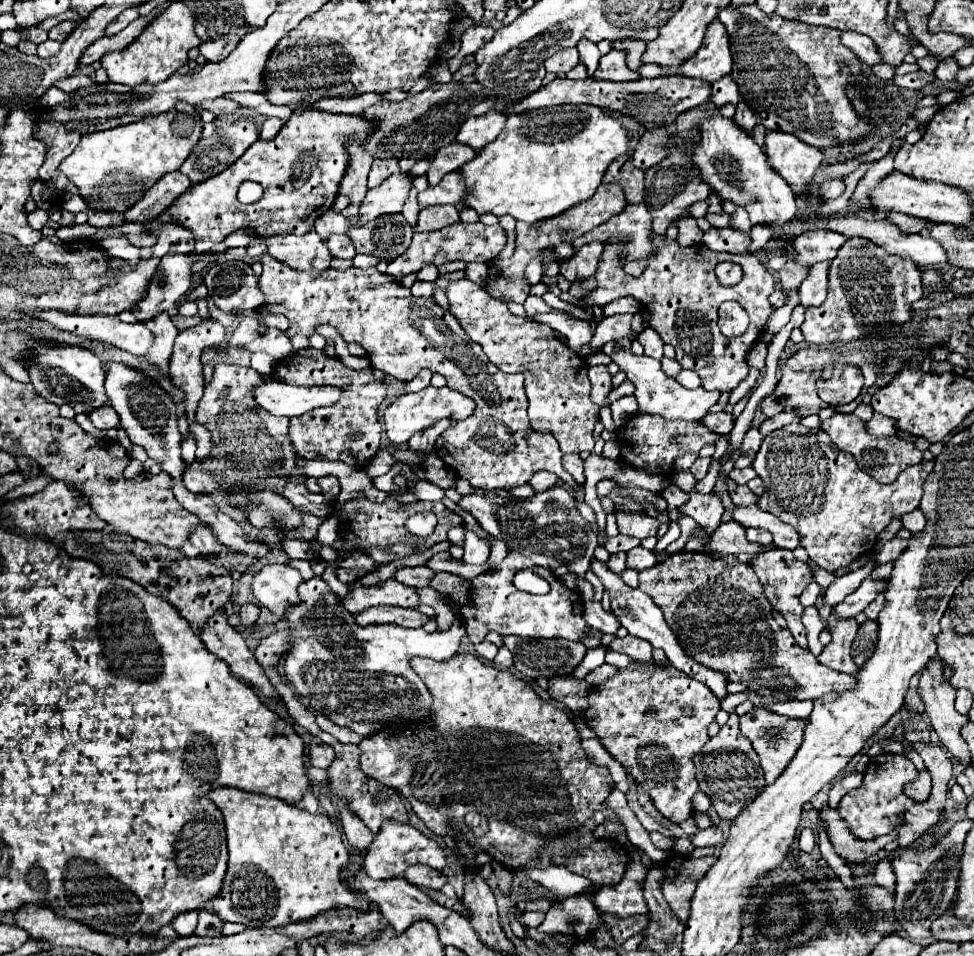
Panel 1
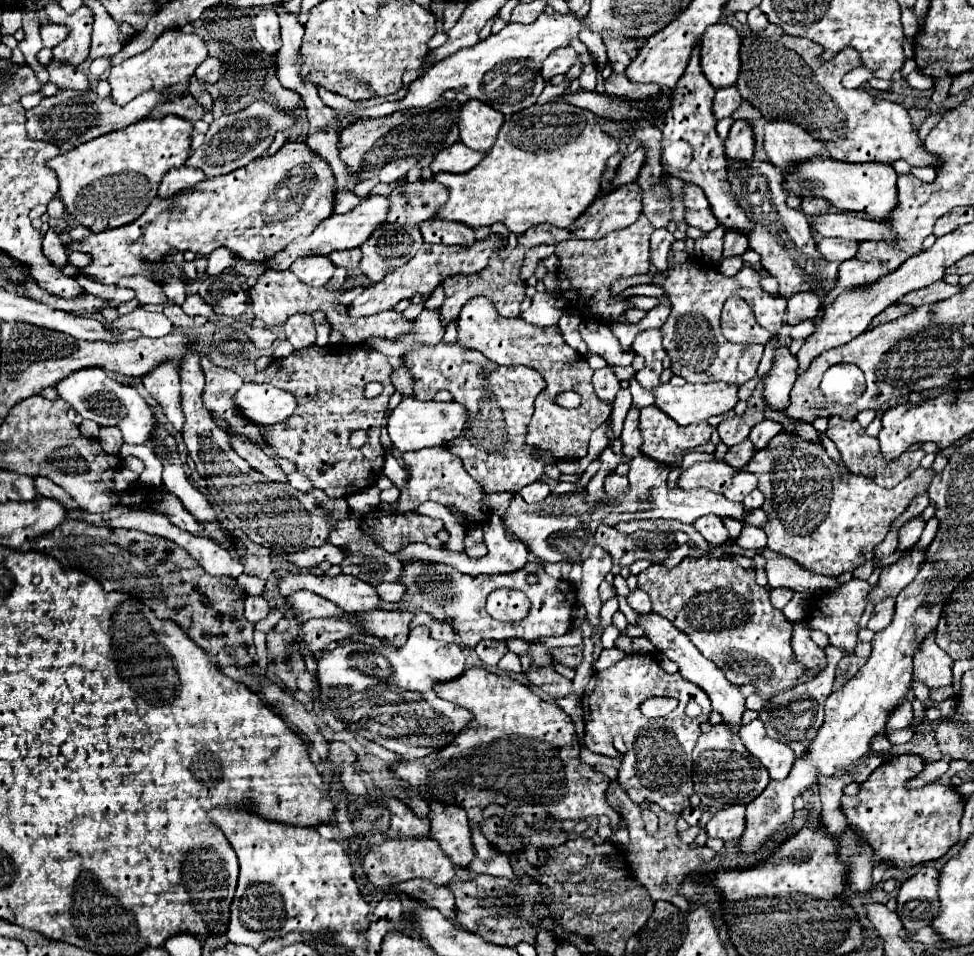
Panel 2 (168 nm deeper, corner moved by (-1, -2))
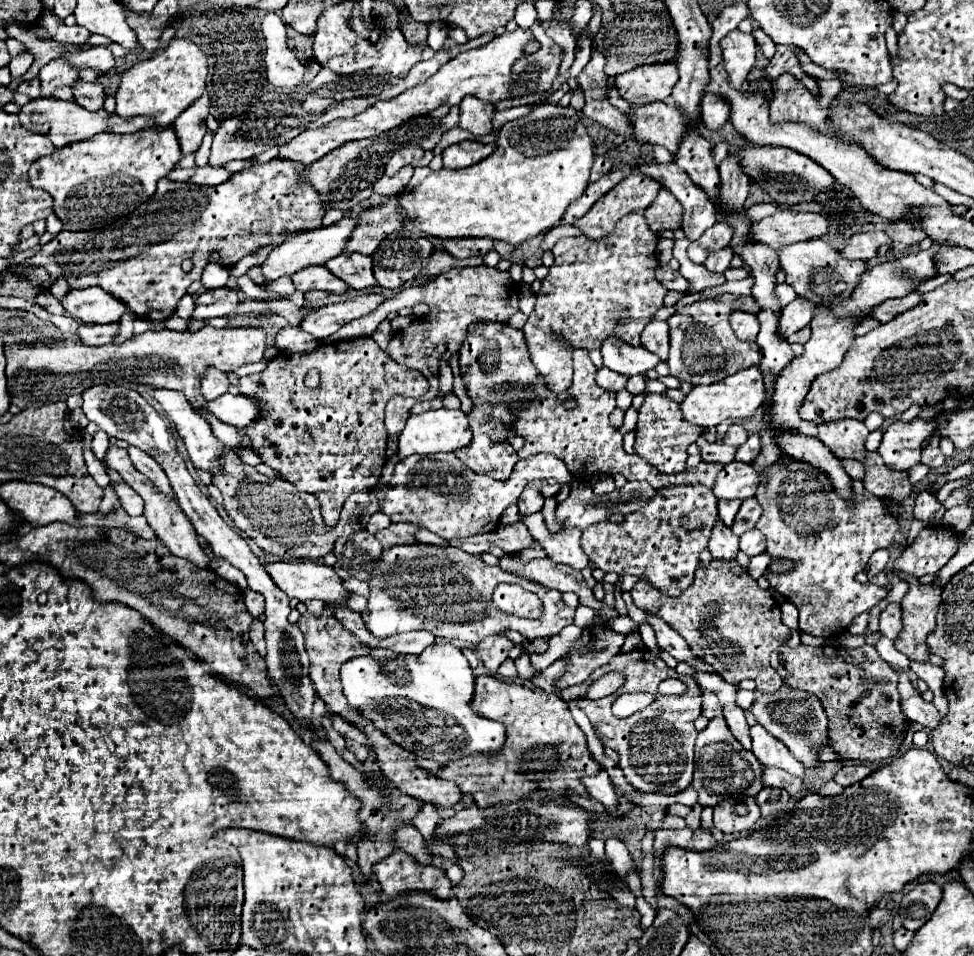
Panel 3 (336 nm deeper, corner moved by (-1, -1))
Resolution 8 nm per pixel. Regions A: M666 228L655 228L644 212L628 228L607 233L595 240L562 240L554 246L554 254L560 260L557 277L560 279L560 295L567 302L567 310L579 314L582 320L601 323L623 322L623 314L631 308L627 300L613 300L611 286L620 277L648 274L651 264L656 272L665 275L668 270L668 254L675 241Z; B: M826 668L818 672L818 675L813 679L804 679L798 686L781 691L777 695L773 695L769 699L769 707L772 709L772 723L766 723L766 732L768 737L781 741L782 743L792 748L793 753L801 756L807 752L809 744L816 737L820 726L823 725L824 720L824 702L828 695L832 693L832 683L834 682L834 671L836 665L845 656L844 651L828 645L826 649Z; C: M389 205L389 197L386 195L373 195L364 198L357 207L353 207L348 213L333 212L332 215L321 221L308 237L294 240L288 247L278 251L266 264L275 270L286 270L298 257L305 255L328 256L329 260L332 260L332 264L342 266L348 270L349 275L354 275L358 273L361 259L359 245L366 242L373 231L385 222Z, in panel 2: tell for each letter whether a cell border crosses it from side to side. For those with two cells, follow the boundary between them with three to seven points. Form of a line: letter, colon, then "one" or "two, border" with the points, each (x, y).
A: two, border (655, 228), (649, 236), (649, 261), (651, 263)
B: one
C: two, border (358, 247), (332, 250), (327, 255)

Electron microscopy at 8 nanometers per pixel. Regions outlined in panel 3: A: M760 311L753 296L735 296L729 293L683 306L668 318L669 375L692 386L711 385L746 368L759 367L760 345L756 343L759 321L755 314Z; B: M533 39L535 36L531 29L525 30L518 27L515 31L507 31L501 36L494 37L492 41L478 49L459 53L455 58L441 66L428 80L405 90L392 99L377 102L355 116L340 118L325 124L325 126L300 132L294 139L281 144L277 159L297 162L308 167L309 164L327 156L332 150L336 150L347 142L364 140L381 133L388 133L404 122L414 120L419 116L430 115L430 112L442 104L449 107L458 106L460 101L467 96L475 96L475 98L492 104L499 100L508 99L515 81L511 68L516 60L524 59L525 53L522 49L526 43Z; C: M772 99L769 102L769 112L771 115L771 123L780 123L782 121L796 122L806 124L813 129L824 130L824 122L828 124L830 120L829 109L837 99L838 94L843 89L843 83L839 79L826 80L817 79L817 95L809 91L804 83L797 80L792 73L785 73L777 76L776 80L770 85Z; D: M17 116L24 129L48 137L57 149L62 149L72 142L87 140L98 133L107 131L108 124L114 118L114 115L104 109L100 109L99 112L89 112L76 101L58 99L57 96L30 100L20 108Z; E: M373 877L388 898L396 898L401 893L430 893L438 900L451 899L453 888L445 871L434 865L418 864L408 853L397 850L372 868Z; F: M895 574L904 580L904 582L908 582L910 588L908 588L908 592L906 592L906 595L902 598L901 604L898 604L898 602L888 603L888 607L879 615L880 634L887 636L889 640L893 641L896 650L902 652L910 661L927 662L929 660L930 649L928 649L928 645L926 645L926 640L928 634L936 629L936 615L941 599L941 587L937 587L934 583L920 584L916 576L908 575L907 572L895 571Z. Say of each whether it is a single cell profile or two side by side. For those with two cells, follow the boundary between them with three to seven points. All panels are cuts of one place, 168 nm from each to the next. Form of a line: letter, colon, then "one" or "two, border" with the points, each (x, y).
A: two, border (746, 312), (734, 311), (728, 317), (728, 323), (733, 333), (739, 339), (755, 341)
B: one
C: one
D: one
E: one
F: two, border (901, 604), (900, 617), (902, 628), (893, 641)

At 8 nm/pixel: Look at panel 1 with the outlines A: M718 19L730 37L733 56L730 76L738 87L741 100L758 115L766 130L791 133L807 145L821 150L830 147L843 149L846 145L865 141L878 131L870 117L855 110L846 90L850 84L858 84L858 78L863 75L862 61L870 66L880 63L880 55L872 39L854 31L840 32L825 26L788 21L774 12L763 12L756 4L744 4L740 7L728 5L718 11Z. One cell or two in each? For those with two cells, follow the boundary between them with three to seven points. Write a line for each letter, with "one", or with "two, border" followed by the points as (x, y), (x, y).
A: two, border (842, 32), (840, 34), (841, 42), (862, 60)

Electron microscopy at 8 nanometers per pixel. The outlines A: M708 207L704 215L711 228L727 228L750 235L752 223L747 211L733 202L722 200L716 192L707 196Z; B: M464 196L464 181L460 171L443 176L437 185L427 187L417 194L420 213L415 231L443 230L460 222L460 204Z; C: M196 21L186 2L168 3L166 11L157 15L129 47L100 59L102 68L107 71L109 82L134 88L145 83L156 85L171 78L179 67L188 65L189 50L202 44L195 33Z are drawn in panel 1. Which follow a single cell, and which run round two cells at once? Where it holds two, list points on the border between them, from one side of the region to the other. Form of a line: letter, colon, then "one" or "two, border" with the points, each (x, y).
A: two, border (722, 200), (722, 210), (728, 216), (730, 226)
B: two, border (458, 207), (455, 204), (447, 203), (445, 205), (431, 205), (420, 210)
C: one

